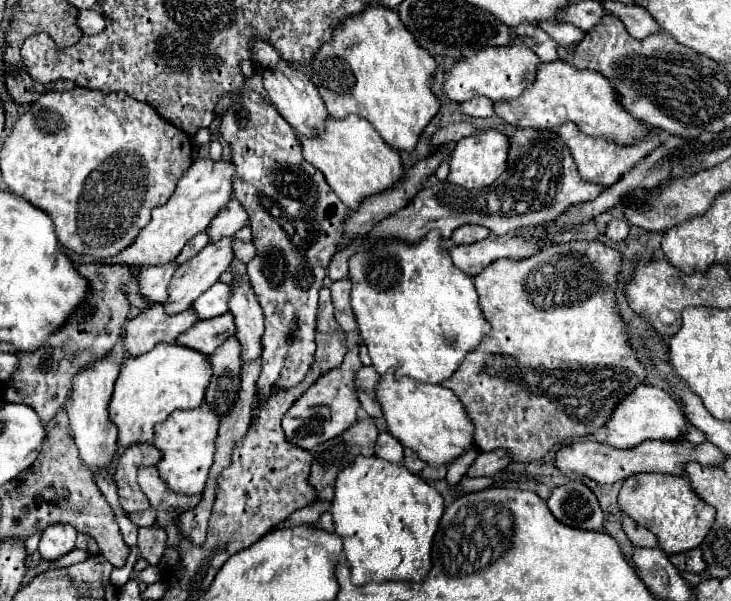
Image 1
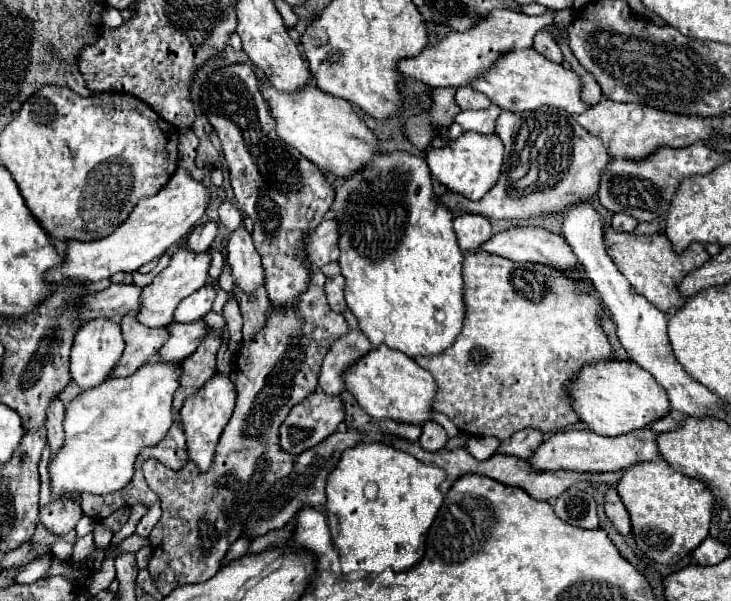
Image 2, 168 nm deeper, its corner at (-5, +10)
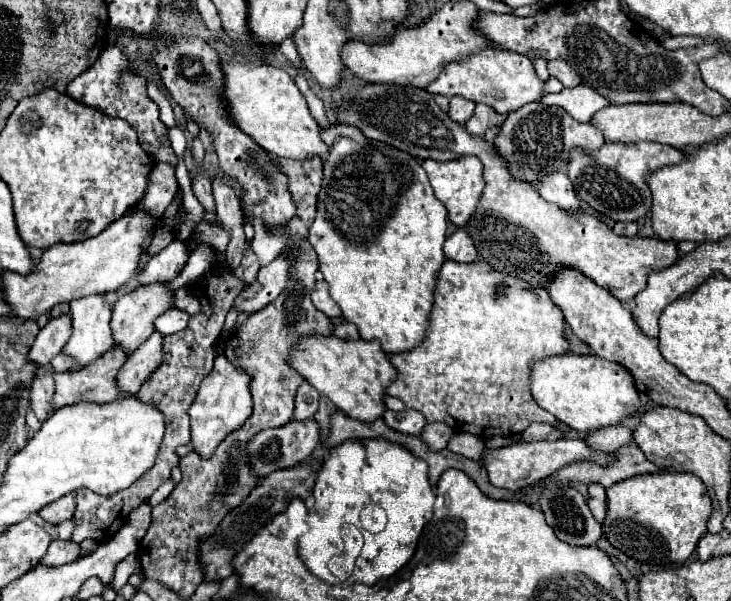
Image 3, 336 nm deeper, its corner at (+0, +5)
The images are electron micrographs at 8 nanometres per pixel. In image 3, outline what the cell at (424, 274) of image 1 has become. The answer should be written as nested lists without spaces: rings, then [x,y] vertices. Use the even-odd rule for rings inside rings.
[[[339,138],[333,148],[329,150],[329,156],[323,162],[323,182],[321,190],[317,194],[317,216],[313,220],[313,226],[309,228],[309,242],[313,244],[317,256],[319,256],[319,270],[329,284],[329,294],[331,298],[339,304],[343,318],[353,322],[361,334],[363,340],[379,340],[383,352],[393,354],[393,352],[405,352],[417,346],[425,336],[427,330],[427,318],[429,310],[433,306],[433,290],[435,290],[435,278],[437,278],[437,268],[445,262],[443,254],[443,242],[445,242],[445,230],[447,230],[447,208],[435,198],[431,184],[427,180],[425,170],[421,168],[421,162],[405,152],[399,152],[397,148],[391,146],[361,146],[349,138]]]

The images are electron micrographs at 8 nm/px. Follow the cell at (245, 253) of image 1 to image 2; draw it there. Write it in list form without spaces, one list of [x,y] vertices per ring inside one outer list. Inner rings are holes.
[[[224,201],[222,205],[220,205],[220,209],[218,209],[218,213],[220,213],[220,223],[222,225],[226,225],[230,231],[236,231],[242,223],[242,211],[236,207],[236,205],[232,205],[230,201]]]

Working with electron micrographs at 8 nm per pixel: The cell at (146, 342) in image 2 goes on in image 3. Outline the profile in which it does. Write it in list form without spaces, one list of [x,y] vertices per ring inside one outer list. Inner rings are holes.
[[[113,348],[107,354],[103,354],[101,358],[97,358],[97,362],[93,362],[91,366],[87,366],[79,372],[55,374],[55,394],[53,394],[53,400],[51,400],[51,410],[55,412],[63,406],[71,406],[71,404],[77,404],[77,402],[91,402],[91,404],[113,402],[119,396],[115,374],[125,364],[125,360],[127,360],[127,354],[121,348]]]

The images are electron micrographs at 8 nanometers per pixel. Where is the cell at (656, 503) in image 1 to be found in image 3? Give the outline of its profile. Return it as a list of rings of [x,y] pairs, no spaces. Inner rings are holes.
[[[657,472],[633,476],[607,488],[607,518],[603,534],[611,546],[645,564],[683,564],[693,554],[711,516],[711,498],[695,474]]]

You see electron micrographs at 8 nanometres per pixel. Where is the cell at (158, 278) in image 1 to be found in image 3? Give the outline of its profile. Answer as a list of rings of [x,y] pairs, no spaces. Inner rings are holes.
[[[61,314],[59,318],[51,318],[47,326],[39,330],[27,354],[27,360],[37,368],[49,366],[51,358],[63,352],[63,346],[67,344],[69,334],[71,334],[71,318],[67,314]]]

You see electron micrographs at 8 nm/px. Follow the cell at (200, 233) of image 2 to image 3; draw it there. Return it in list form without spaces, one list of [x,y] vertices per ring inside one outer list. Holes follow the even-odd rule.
[[[173,240],[159,254],[151,256],[149,264],[145,264],[139,270],[139,284],[147,286],[147,284],[173,282],[181,274],[187,258],[189,258],[187,244],[181,240]]]

